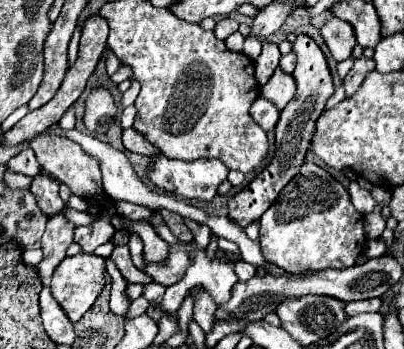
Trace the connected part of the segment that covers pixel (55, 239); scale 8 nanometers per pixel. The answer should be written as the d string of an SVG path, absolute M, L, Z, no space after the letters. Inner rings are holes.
M63 213L49 219L47 229L41 237L45 259L37 265L41 279L51 279L55 267L67 257L67 247L73 243L71 235L75 233L75 223L71 223Z

